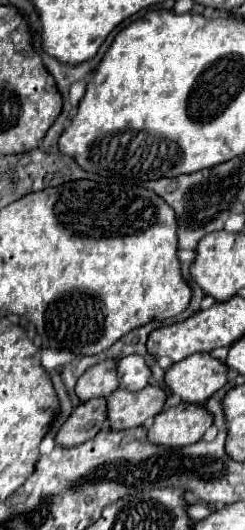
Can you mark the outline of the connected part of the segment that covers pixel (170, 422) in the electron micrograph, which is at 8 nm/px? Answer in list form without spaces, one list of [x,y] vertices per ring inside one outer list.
[[[181,403],[163,409],[147,429],[147,439],[163,447],[187,447],[197,443],[211,427],[213,415],[199,405]]]

